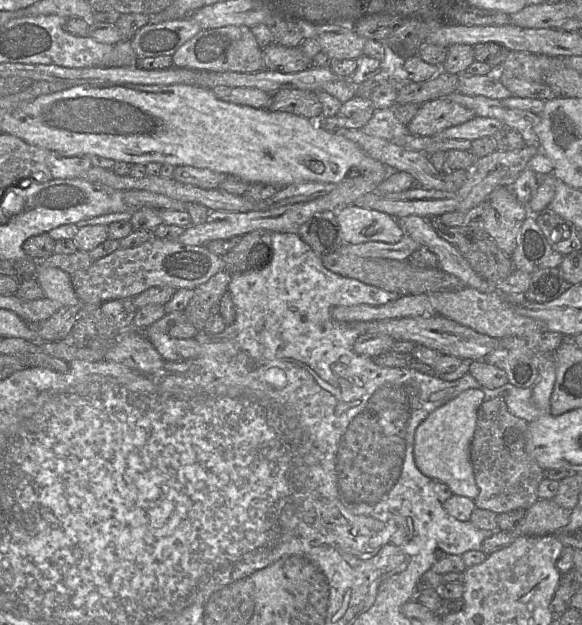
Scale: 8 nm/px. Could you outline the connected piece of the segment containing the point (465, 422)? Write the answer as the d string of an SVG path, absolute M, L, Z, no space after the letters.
M468 389L431 412L418 426L414 437L414 460L417 468L434 481L445 483L453 494L474 500L479 493L470 458L477 412L484 393Z

